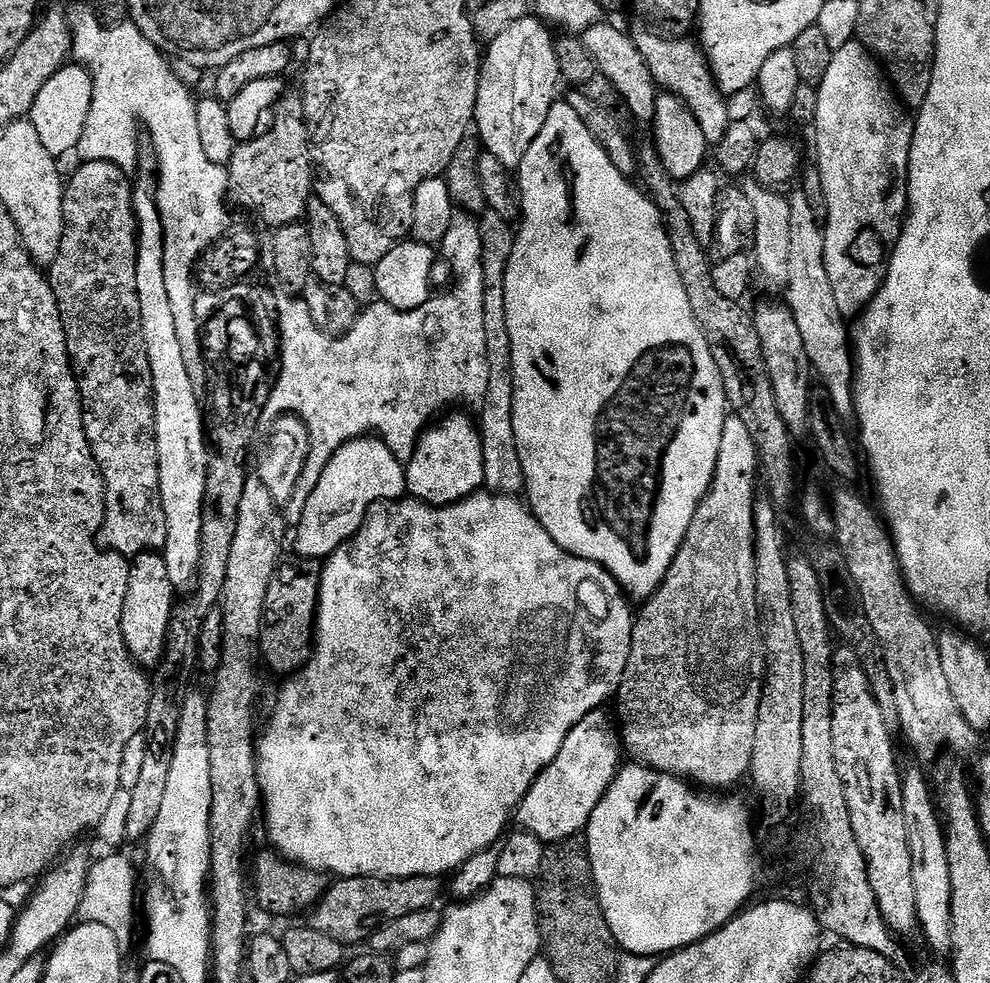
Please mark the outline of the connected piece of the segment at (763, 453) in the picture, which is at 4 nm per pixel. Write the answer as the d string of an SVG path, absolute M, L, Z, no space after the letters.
M648 142L648 144L644 144L640 147L640 145L637 147L636 150L637 153L637 175L642 180L641 185L645 188L645 191L648 193L648 195L651 197L652 201L655 202L656 208L659 209L660 215L664 217L664 226L667 230L667 236L670 238L670 246L671 246L671 253L674 254L674 262L678 269L678 276L682 279L682 284L684 285L686 289L686 296L690 301L690 308L694 311L694 318L699 324L699 328L703 332L703 336L707 340L707 345L710 346L710 352L712 353L714 357L715 365L718 366L719 370L719 376L722 378L723 382L723 389L726 390L726 396L729 404L729 409L739 418L741 418L742 422L745 423L746 428L748 431L750 431L750 436L752 439L754 439L755 446L759 450L760 454L760 460L761 460L761 469L762 474L764 477L764 474L766 476L766 480L768 482L768 488L770 490L769 497L771 498L772 502L776 505L778 508L783 508L783 506L790 505L794 500L794 494L798 492L798 484L796 488L796 472L794 470L794 454L792 452L792 435L789 431L788 427L786 426L785 422L782 421L782 416L778 413L777 403L774 399L774 390L773 390L773 383L770 382L769 378L769 372L766 370L766 364L765 364L765 358L762 354L762 348L761 348L761 338L758 336L757 332L757 326L755 317L751 314L751 311L749 312L744 308L744 304L741 301L737 301L730 298L725 298L717 289L715 289L714 285L714 278L713 278L713 270L711 262L711 259L708 260L708 256L706 254L707 249L705 248L705 245L698 242L698 238L694 235L694 228L690 225L690 218L687 217L686 210L682 207L682 202L680 198L679 193L679 187L677 186L676 181L673 179L672 175L670 175L669 171L666 170L666 166L662 164L661 156L658 154L655 145L653 143Z

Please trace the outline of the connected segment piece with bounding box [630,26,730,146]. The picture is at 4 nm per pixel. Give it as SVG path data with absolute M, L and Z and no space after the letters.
M647 26L631 29L630 35L638 46L638 54L646 58L646 66L650 66L650 74L656 80L657 89L672 92L678 98L682 98L690 114L698 118L698 126L702 126L702 135L705 136L708 145L720 144L730 123L729 101L717 86L712 68L708 65L708 58L699 43L692 41L691 44L691 39L688 38L670 40Z

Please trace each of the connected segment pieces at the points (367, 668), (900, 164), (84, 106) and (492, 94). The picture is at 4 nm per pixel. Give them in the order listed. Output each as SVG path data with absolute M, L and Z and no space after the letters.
M481 490L473 492L464 500L456 504L425 504L423 500L401 498L395 502L381 502L374 505L368 513L364 525L357 530L352 539L347 540L337 552L323 561L320 574L320 604L316 608L316 623L314 625L314 647L308 664L299 672L287 677L276 696L276 705L272 708L272 717L268 725L263 725L258 736L256 746L256 769L262 797L262 824L268 827L268 836L272 839L271 847L279 855L295 862L299 867L310 868L313 872L327 872L336 878L346 876L384 876L388 880L401 880L407 876L439 876L455 873L463 868L464 863L474 854L484 852L493 847L505 835L508 820L513 819L517 806L530 790L536 780L536 775L554 758L558 758L558 750L562 750L562 742L566 742L566 734L586 718L586 714L595 708L604 708L615 697L622 682L622 674L626 670L626 662L630 658L632 645L632 625L634 623L634 608L629 597L625 596L624 589L618 581L602 566L590 562L586 558L578 558L574 554L564 552L550 534L538 522L538 518L523 499L514 496L500 496L496 492Z
M853 42L835 49L832 53L830 70L826 70L826 78L818 85L818 110L814 132L816 132L816 159L820 169L822 186L825 188L825 202L828 205L828 220L823 225L824 249L826 250L826 274L830 274L830 286L834 286L834 299L838 302L838 310L845 318L859 317L867 308L869 302L876 297L881 284L888 273L888 260L904 229L904 218L908 211L908 163L910 162L910 146L912 145L913 117L906 111L905 105L898 99L891 83L886 79L886 73L863 44Z
M75 62L60 68L58 74L54 74L54 78L50 78L46 86L42 86L32 107L30 119L34 130L38 130L38 138L42 138L42 146L46 146L52 156L63 158L67 152L75 153L91 105L92 75Z
M530 14L514 22L510 30L498 34L498 38L494 38L487 45L482 56L474 128L478 133L483 151L489 156L498 158L498 162L502 162L502 166L510 170L519 169L522 158L526 158L526 150L534 146L534 138L538 138L542 126L546 126L546 118L553 104L558 100L556 87L561 87L562 84L560 67L556 57L554 36L551 36L547 30L549 31L543 20Z

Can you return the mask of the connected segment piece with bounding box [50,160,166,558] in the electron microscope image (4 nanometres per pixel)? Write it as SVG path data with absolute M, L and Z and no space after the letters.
M86 160L79 165L81 168L71 177L67 177L64 186L64 233L62 246L58 250L58 258L50 265L52 289L58 302L58 310L62 314L64 333L68 339L68 352L72 356L72 366L76 379L80 381L80 402L84 406L84 429L86 438L92 447L96 465L104 479L104 524L100 527L99 543L107 551L116 552L120 556L135 558L144 552L160 552L166 546L166 510L162 510L162 494L158 486L158 442L154 426L154 386L150 374L150 358L146 354L146 338L142 334L142 306L138 306L138 278L136 277L136 215L132 201L133 181L123 167L113 164L110 160Z

